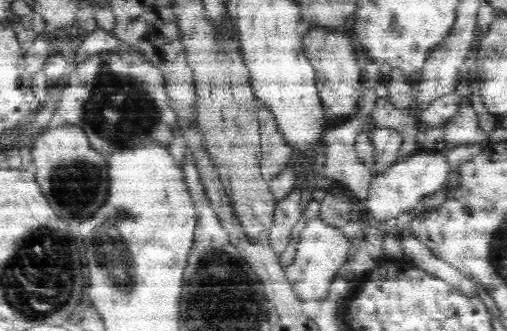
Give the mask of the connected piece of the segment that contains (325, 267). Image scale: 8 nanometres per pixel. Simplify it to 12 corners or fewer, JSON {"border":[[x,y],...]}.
{"border":[[320,219],[285,270],[302,302],[324,302],[349,238]]}

